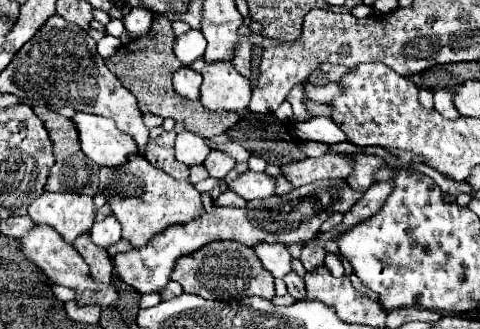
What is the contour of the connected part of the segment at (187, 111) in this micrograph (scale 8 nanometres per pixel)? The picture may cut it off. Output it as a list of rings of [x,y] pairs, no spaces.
[[[154,17],[150,31],[144,37],[132,39],[128,45],[116,49],[112,57],[106,57],[106,67],[120,79],[120,83],[138,99],[138,107],[142,113],[152,113],[160,117],[172,117],[176,123],[182,123],[188,131],[200,135],[202,139],[210,139],[234,127],[240,119],[238,113],[232,111],[208,111],[200,101],[188,101],[180,97],[172,87],[174,75],[174,41],[176,35],[172,31],[172,23],[164,17]]]

